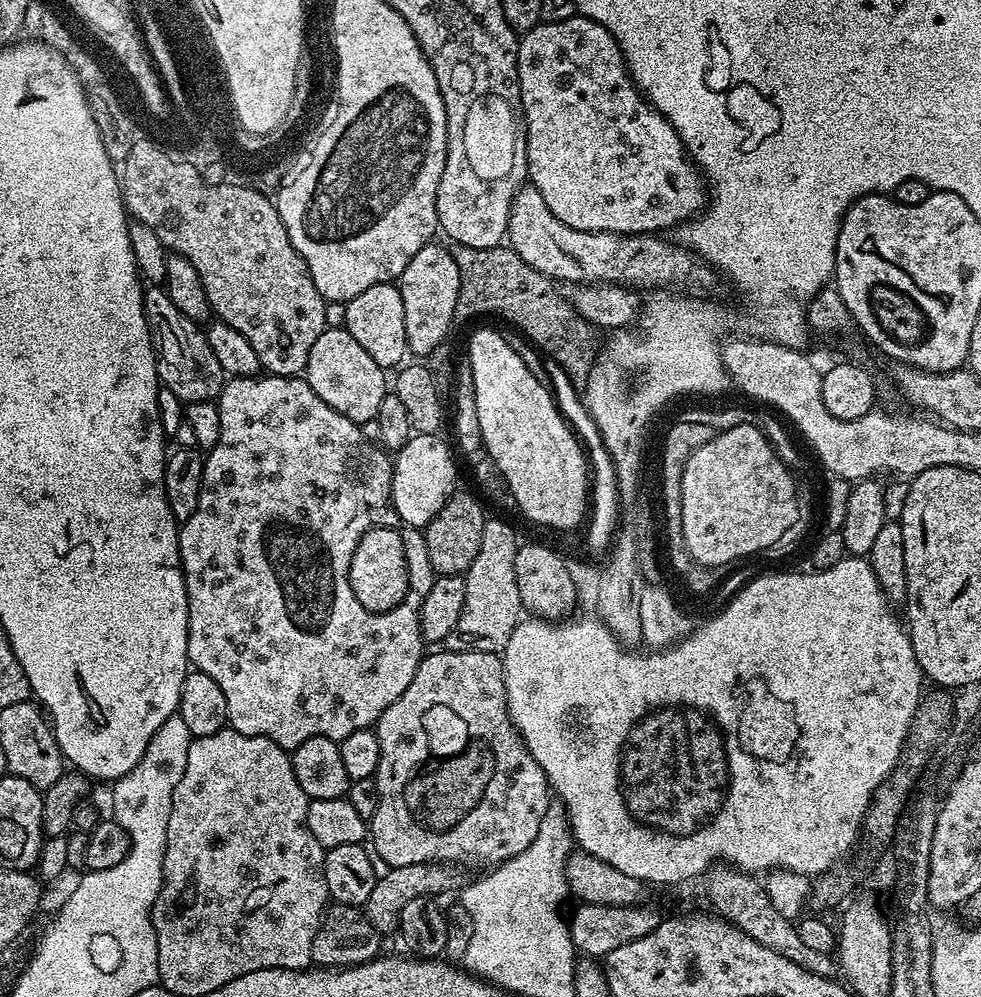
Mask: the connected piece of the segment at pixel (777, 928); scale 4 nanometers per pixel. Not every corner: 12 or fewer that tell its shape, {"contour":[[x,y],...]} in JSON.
{"contour":[[713,866],[702,883],[716,916],[811,974],[837,975],[802,943],[753,873]]}

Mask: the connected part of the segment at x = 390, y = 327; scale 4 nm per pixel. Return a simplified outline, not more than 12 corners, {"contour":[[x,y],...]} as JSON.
{"contour":[[395,283],[347,301],[342,327],[380,368],[409,355]]}

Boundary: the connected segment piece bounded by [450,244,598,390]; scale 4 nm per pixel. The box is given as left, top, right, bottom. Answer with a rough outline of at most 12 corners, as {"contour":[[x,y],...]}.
{"contour":[[452,244],[456,320],[513,324],[587,388],[593,325],[507,246]]}

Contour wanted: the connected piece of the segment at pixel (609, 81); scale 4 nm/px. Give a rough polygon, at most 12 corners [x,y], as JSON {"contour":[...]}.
{"contour":[[579,14],[518,40],[522,156],[574,230],[660,234],[706,177]]}

